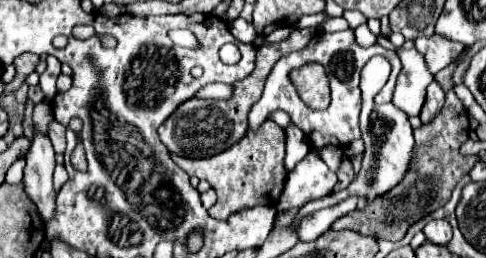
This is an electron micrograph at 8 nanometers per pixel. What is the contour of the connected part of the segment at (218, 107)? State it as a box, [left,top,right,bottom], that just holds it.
[159,27,317,159]

